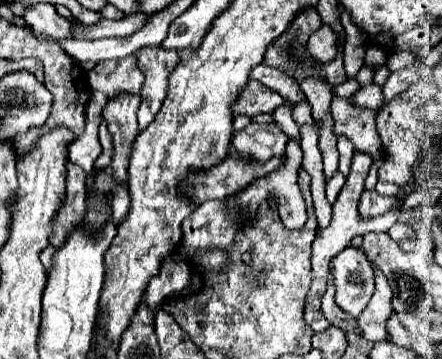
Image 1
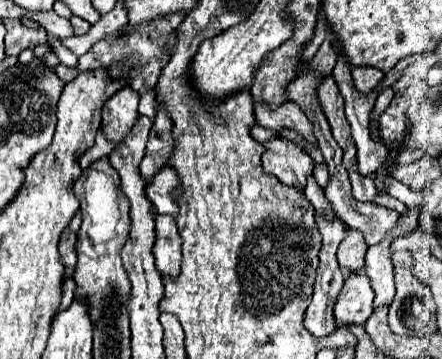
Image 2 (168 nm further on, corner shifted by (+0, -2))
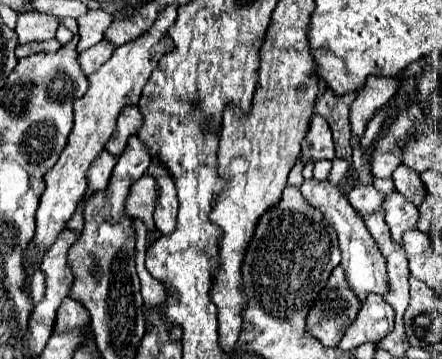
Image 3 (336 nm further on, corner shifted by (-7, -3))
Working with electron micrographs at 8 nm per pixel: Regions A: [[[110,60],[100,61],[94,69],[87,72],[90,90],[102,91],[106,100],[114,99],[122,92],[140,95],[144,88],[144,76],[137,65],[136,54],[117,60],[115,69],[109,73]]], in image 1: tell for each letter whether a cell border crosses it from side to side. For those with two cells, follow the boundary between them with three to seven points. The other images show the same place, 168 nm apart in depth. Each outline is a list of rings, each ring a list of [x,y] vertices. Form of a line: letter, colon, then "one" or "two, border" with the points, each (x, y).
A: one

